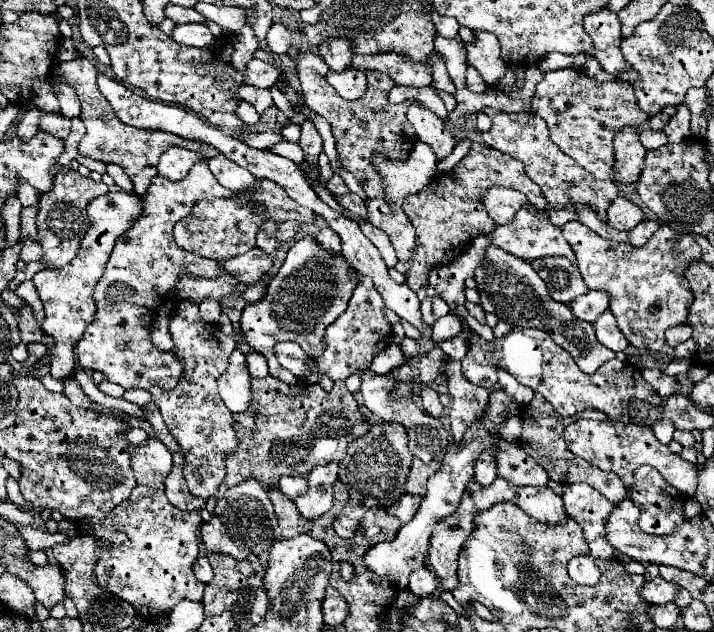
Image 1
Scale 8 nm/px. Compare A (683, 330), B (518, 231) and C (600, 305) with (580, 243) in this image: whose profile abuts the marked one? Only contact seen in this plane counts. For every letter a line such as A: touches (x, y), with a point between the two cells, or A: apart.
A: touches (668, 329)
B: touches (569, 244)
C: touches (604, 292)

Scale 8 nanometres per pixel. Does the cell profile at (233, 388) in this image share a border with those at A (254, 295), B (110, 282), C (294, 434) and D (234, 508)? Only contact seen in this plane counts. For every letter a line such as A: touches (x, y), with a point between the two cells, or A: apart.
A: apart
B: apart
C: touches (251, 396)
D: apart

